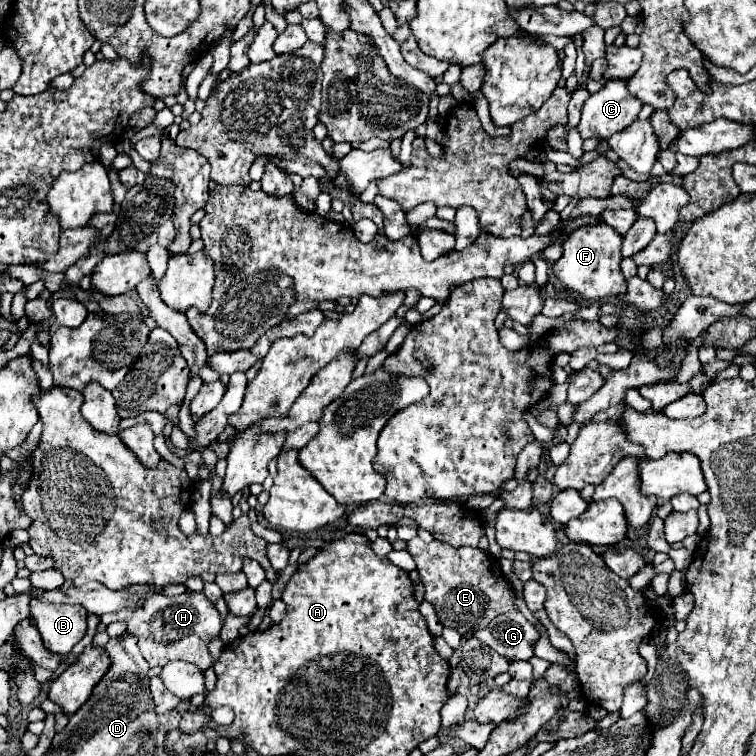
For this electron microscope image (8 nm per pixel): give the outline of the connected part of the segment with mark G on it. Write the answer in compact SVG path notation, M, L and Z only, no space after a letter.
M520 611L498 615L486 629L474 635L508 661L528 661L538 641L538 631Z

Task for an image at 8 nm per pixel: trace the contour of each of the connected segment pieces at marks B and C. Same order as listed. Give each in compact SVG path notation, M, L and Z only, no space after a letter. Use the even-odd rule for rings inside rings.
M30 587L32 597L30 613L32 623L38 627L38 633L48 651L58 655L68 655L72 647L86 635L86 609L82 605L54 605L38 599L44 589Z
M606 81L598 93L584 101L578 131L582 139L608 139L632 125L638 119L640 109L642 103L628 93L626 81Z

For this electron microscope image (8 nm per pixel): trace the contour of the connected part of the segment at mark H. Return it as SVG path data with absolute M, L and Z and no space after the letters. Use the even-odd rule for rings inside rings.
M154 593L146 597L146 603L136 609L122 609L118 613L102 615L100 621L104 625L124 621L128 625L128 633L138 637L138 647L148 661L150 667L164 667L168 661L188 661L188 663L204 663L210 659L208 641L217 637L222 628L220 614L216 607L206 599L204 593L184 593L176 597L166 597Z

